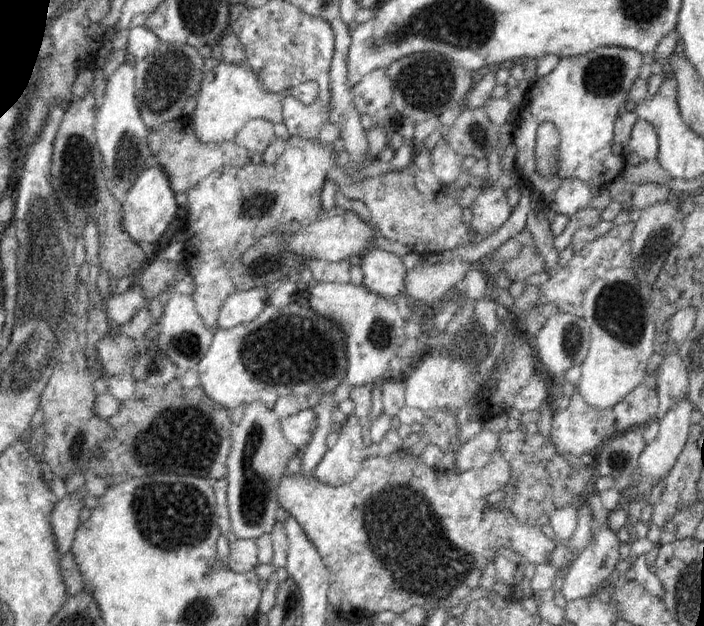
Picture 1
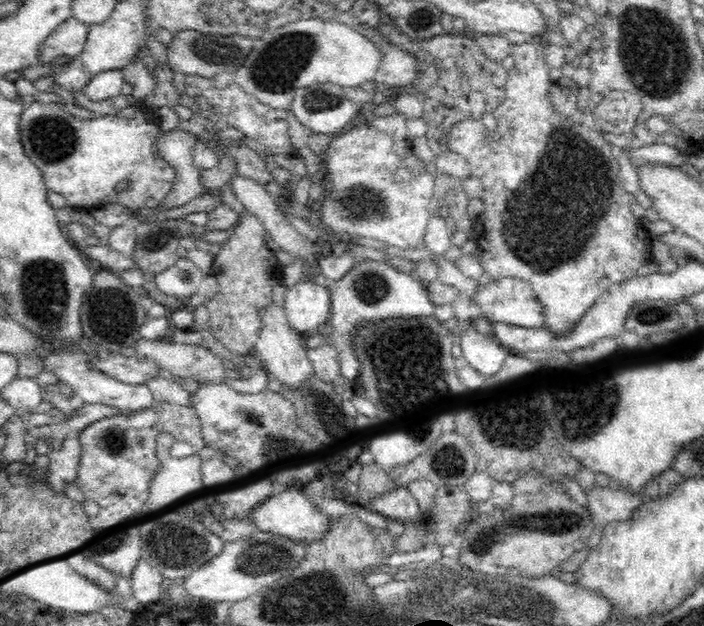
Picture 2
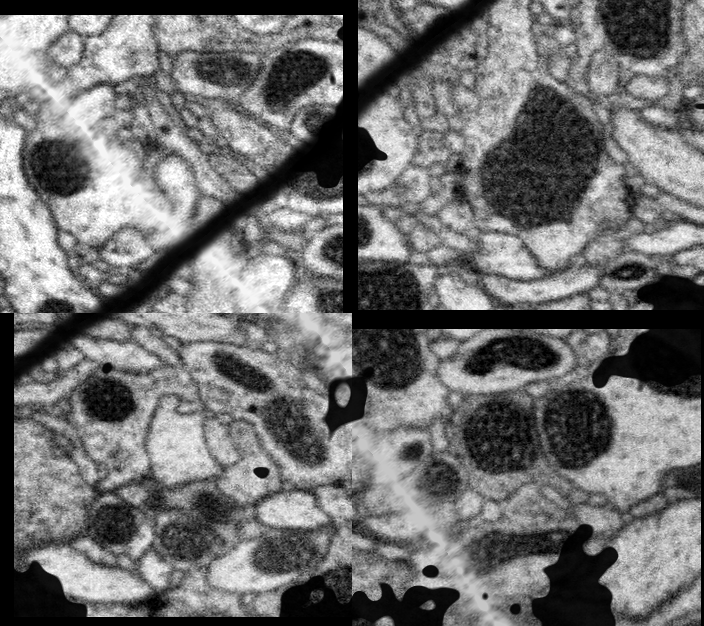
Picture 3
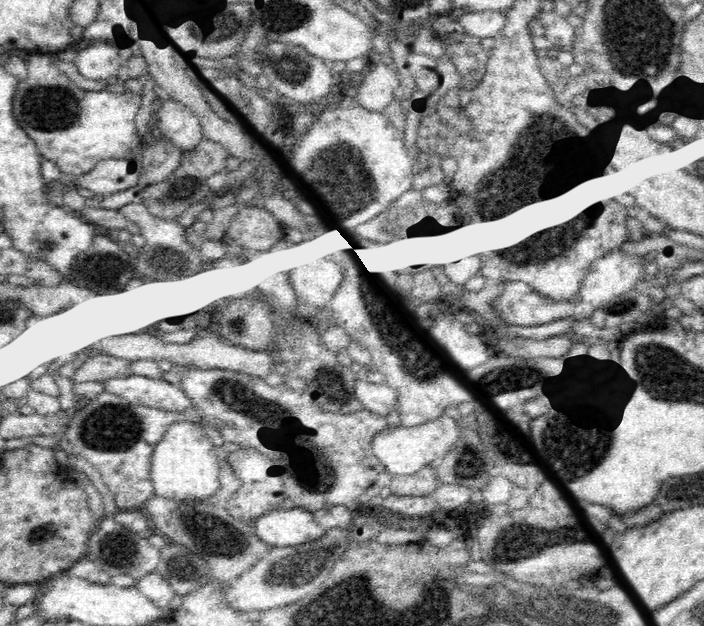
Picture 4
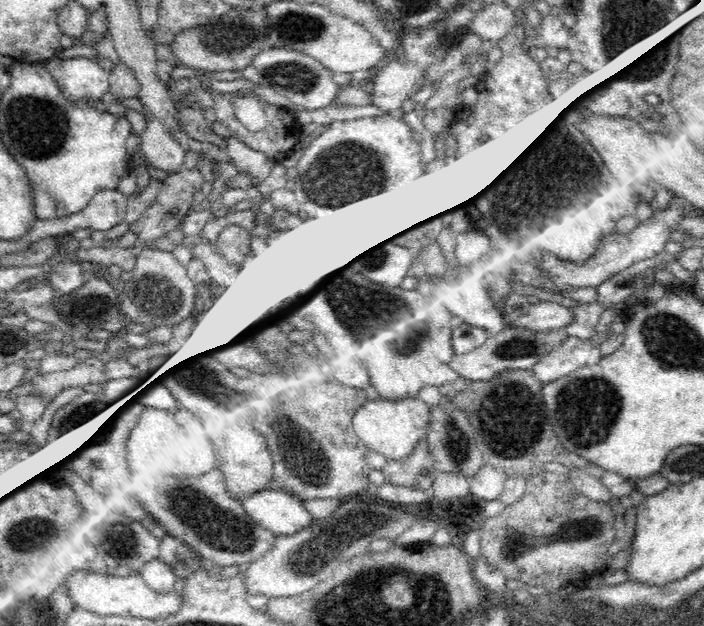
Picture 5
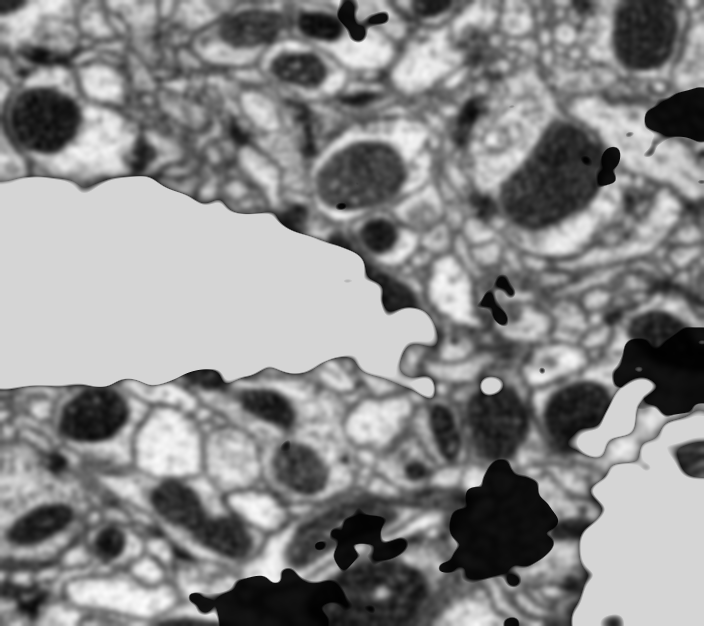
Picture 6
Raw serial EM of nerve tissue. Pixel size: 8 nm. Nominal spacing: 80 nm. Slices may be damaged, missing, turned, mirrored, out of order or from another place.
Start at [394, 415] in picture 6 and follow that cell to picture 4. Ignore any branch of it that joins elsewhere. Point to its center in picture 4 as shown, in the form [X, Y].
[406, 450]

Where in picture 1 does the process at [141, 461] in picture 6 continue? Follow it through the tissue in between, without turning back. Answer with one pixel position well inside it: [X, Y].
[230, 94]

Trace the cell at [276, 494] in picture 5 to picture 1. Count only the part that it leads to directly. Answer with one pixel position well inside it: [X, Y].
[150, 206]

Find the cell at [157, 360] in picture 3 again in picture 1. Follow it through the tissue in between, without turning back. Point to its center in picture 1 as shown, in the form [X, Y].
[483, 15]

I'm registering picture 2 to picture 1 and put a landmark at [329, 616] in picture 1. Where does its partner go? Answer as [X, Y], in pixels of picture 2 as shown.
[656, 269]

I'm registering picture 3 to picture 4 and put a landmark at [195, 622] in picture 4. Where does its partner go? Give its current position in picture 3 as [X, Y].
[194, 597]

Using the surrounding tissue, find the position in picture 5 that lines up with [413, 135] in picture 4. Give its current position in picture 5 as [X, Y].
[422, 139]

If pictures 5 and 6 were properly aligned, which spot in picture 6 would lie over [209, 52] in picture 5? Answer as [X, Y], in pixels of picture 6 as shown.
[220, 50]

